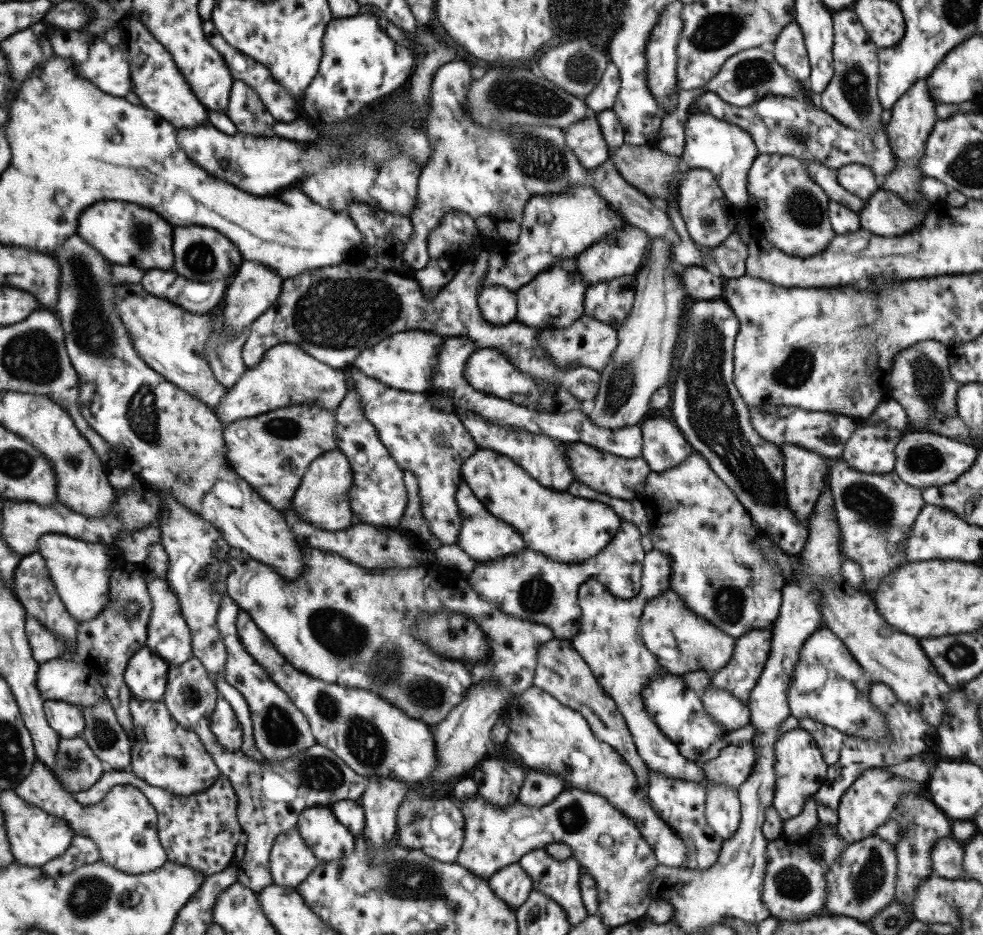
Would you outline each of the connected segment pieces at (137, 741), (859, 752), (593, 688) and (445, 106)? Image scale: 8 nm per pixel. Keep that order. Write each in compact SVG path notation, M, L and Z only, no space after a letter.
M131 697L128 708L133 722L131 772L143 782L171 794L189 796L209 788L221 776L198 737L177 727L175 720L159 702Z
M872 682L869 686L869 702L871 706L877 709L877 712L885 718L887 722L887 736L884 742L874 740L871 742L866 738L851 737L845 735L842 740L841 749L839 752L839 759L834 764L827 766L824 782L814 792L813 798L817 813L817 826L809 833L802 836L799 843L807 846L806 849L812 854L812 857L818 856L818 840L823 838L823 830L831 828L835 832L835 827L838 822L838 802L844 790L851 786L852 782L865 770L871 768L885 768L887 766L895 766L905 762L908 758L919 755L929 746L936 744L936 730L931 726L927 726L921 718L921 714L917 714L917 709L911 709L909 705L903 705L897 702L893 691L889 690L887 686L883 686L882 682Z
M553 637L538 648L531 686L547 692L559 702L559 705L571 708L571 710L581 714L590 727L592 735L611 746L621 756L622 761L631 768L638 780L638 785L646 788L648 770L637 755L632 736L628 732L621 714L613 700L603 694L604 691L592 675L588 664L571 644L570 639Z
M451 60L449 63L443 63L443 66L435 70L430 84L429 111L423 130L429 139L432 153L418 176L415 207L409 212L408 217L411 224L411 237L401 253L402 259L408 264L411 272L424 268L429 262L427 237L431 229L439 225L445 212L457 211L469 215L473 220L481 215L516 220L521 217L525 203L530 196L565 193L567 189L570 189L571 183L590 183L607 206L619 212L619 216L625 223L643 230L649 240L663 239L667 245L672 247L679 243L679 236L675 234L665 211L657 210L649 198L630 185L618 173L609 158L597 168L586 170L566 144L563 130L554 126L527 126L526 124L521 126L492 124L485 128L473 122L466 114L466 106L464 106L467 89L473 80L469 69L469 66L463 62Z

